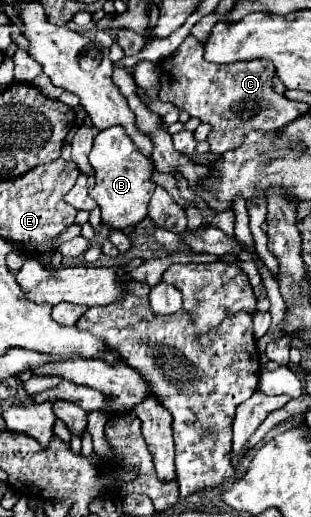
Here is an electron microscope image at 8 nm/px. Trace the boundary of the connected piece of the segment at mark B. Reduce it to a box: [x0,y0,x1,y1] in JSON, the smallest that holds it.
[89,125,157,229]

